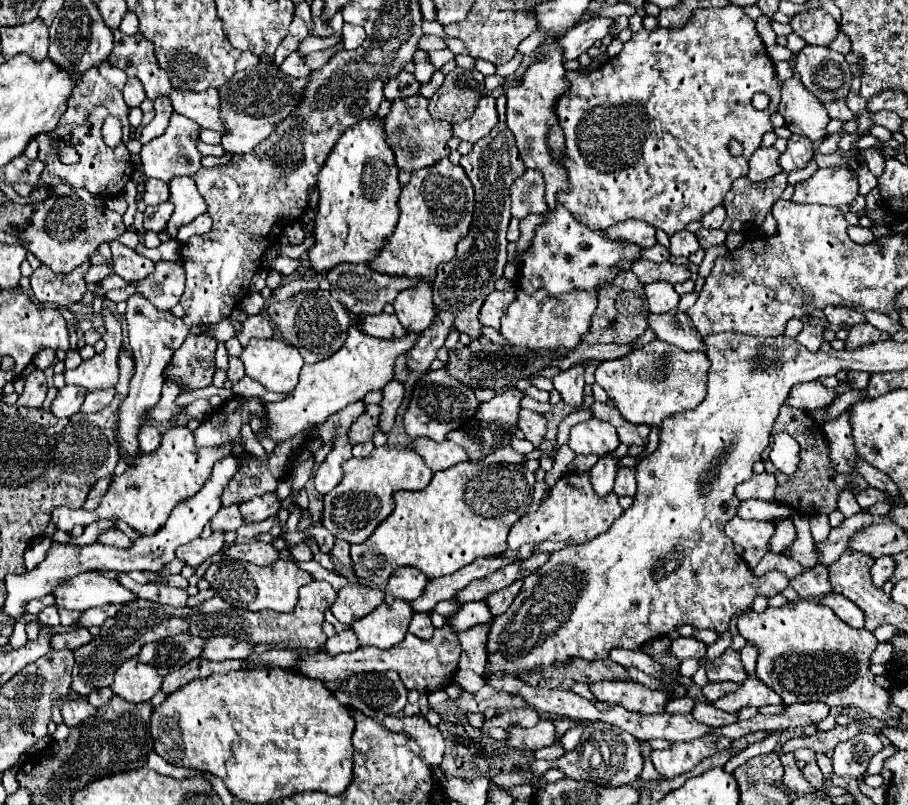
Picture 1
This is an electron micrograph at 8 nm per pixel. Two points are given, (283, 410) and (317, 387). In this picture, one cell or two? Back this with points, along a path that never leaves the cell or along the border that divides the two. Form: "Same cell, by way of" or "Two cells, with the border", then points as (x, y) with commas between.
Same cell, by way of (300, 401)

